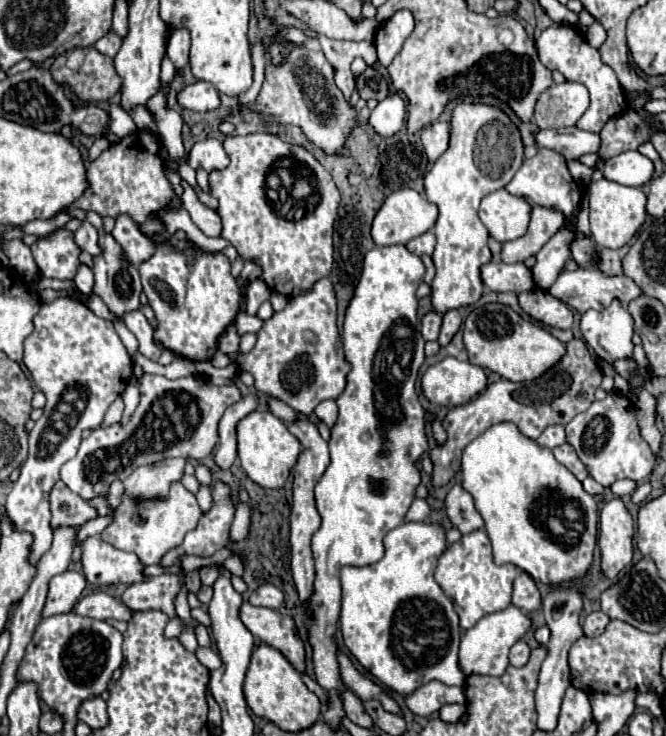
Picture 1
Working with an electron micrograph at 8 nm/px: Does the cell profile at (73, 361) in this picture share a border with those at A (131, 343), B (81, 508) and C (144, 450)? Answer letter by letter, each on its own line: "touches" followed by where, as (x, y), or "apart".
A: touches (121, 340)
B: touches (49, 505)
C: touches (69, 459)

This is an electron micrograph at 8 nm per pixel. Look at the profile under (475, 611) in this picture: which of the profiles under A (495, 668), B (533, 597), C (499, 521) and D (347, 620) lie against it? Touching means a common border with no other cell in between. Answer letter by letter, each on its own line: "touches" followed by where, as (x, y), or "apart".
A: touches (484, 616)
B: touches (512, 587)
C: touches (493, 557)
D: touches (444, 592)

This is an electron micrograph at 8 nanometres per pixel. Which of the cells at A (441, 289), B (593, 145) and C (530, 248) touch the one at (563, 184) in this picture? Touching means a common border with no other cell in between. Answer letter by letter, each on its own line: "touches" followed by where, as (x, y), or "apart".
A: touches (515, 173)
B: touches (556, 151)
C: touches (554, 211)

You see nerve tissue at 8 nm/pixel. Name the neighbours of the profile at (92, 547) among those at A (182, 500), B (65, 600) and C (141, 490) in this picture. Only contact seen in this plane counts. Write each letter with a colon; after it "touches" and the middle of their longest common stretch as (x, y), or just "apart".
A: touches (122, 550)
B: touches (85, 578)
C: apart

